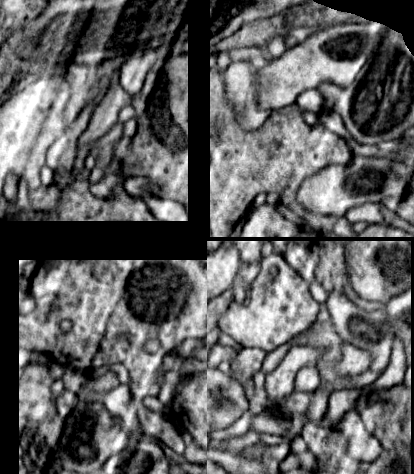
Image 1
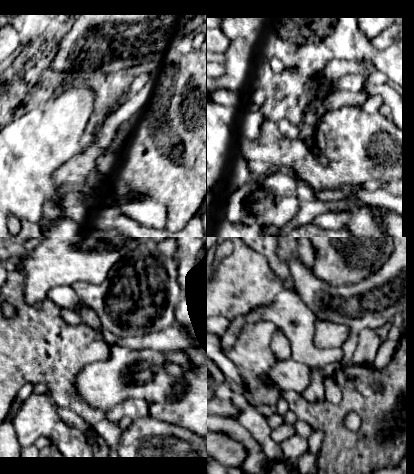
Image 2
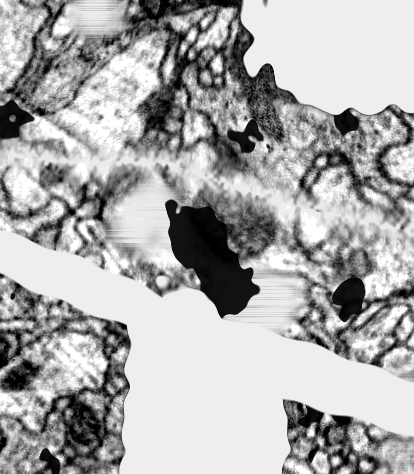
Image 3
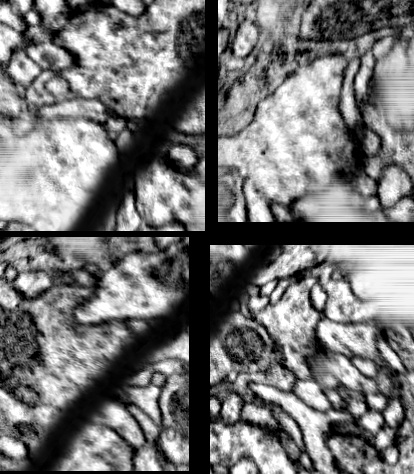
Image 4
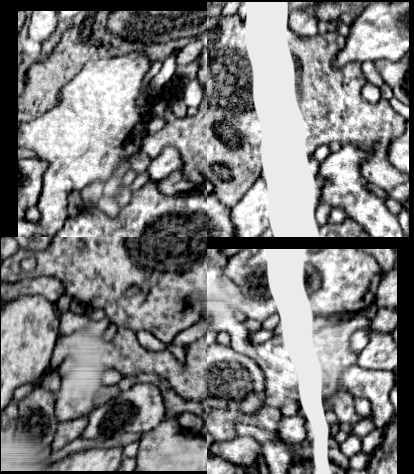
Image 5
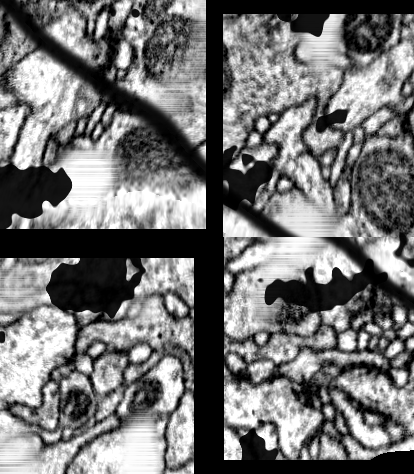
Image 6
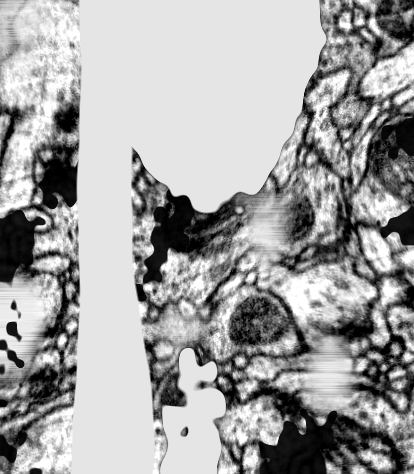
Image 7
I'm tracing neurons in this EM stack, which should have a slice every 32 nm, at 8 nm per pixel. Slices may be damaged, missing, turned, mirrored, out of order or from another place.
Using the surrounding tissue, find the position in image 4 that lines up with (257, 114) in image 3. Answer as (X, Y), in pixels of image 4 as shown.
(1, 383)

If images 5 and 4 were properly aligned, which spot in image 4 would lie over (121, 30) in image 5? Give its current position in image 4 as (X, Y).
(317, 28)

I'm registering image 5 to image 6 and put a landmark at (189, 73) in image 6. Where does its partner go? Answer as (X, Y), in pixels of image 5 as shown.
(242, 106)

